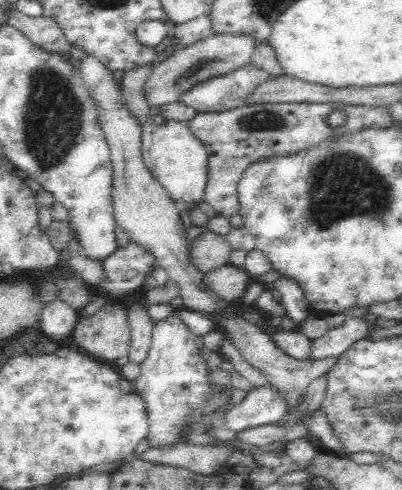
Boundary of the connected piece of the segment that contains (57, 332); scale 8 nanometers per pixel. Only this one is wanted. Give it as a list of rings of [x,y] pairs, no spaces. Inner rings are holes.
[[[58,297],[48,299],[38,313],[38,332],[44,332],[46,336],[58,340],[68,334],[72,334],[73,328],[80,319],[80,311],[75,310]]]

